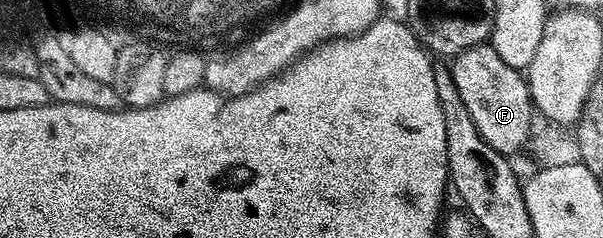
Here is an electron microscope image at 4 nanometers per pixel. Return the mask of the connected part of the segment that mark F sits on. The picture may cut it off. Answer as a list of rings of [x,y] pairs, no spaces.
[[[489,43],[464,49],[463,52],[452,58],[451,68],[455,87],[459,87],[459,95],[462,96],[463,103],[466,104],[467,111],[471,115],[471,120],[475,122],[481,138],[495,151],[506,155],[520,154],[520,149],[524,150],[530,144],[531,119],[535,112],[526,74],[515,67],[507,67],[507,63],[503,63],[503,59],[499,59],[499,51],[495,51],[492,44]]]

